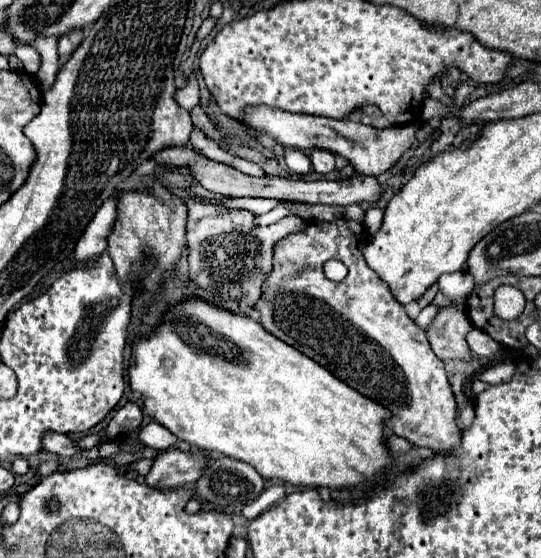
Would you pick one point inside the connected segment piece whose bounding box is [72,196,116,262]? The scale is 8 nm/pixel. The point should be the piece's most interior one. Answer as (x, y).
(93, 242)

